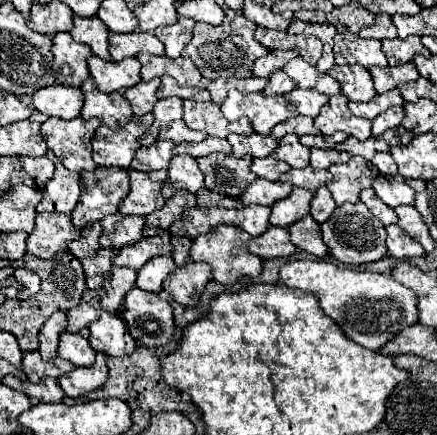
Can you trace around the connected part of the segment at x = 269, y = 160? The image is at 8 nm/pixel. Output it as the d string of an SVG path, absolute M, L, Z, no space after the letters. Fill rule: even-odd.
M274 156L254 158L254 162L252 162L250 168L252 168L254 174L258 174L260 178L266 178L266 180L278 180L280 174L284 174L284 172L290 170L290 166L286 162L280 162Z

